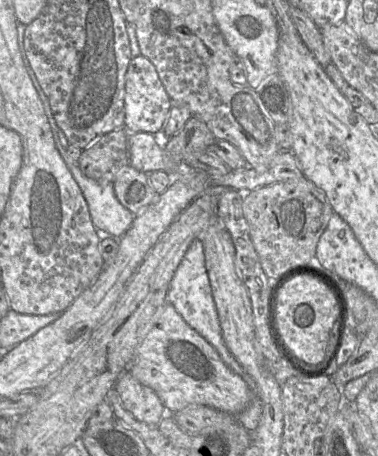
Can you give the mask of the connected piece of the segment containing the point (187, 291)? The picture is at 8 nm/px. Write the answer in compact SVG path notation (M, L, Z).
M201 238L194 239L187 249L169 284L166 300L174 306L183 320L193 330L195 330L211 346L214 347L225 365L228 366L234 373L241 376L247 386L250 388L251 401L241 413L236 415L236 419L252 434L252 432L258 426L262 414L262 403L256 393L256 385L254 380L249 374L245 372L243 367L231 354L224 343L219 317L205 267L204 248Z

